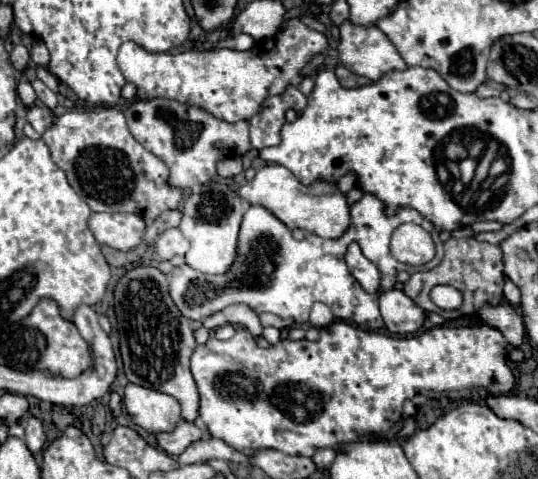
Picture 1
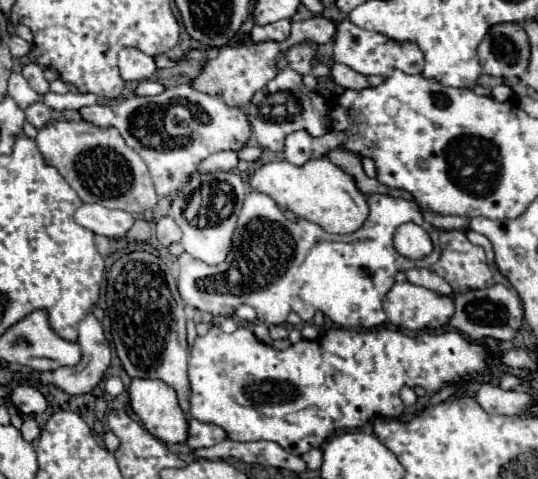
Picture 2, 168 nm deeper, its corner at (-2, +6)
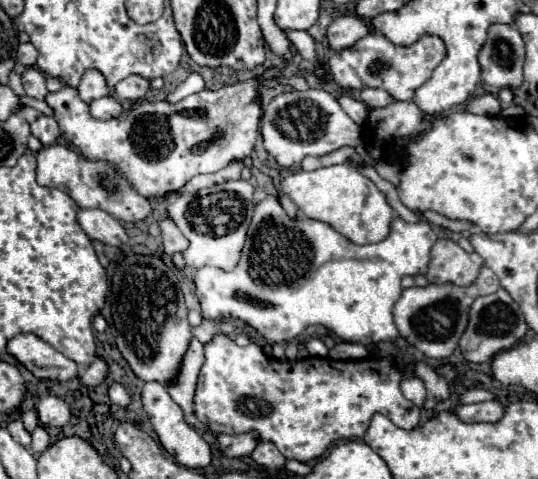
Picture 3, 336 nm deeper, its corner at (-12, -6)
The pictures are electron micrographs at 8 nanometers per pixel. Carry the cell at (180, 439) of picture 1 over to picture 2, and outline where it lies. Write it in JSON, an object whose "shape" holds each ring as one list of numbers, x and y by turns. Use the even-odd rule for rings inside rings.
{"shape":[[190,418,188,422,188,440,186,444,190,448,202,448,202,446,214,446,226,438,226,432,218,428,216,424,204,424,196,418]]}

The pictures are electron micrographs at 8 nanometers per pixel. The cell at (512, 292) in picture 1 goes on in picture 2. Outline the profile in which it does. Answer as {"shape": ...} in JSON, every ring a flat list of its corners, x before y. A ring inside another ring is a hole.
{"shape":[[466,230,466,234,468,234,468,238,470,238,470,240,474,238,474,242,476,242,476,244,480,244,480,246,482,246,482,248,486,250,490,266,494,266,494,268,496,268,496,260,494,260,494,250,492,250,492,244,490,244,490,240,488,240,486,236,482,236,482,234,478,234,478,232,474,232,474,230]]}

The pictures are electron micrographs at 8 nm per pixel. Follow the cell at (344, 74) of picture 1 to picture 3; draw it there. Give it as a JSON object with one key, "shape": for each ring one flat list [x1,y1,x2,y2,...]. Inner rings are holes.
{"shape":[[378,88,360,90,360,100,366,102,370,108,384,108,394,102,394,98,386,90,378,90]]}

